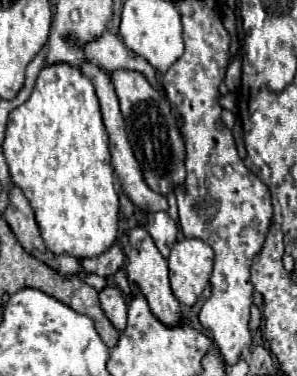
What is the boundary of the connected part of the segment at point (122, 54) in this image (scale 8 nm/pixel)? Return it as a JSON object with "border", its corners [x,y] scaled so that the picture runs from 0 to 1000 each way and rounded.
{"border":[[[354,80],[333,106],[293,117],[286,144],[293,144],[300,165],[333,170],[360,191],[387,191],[387,186],[461,186],[461,191],[475,191],[502,213],[502,223],[522,229],[549,250],[549,229],[542,229],[529,186],[488,154],[441,138],[387,90]]]}

